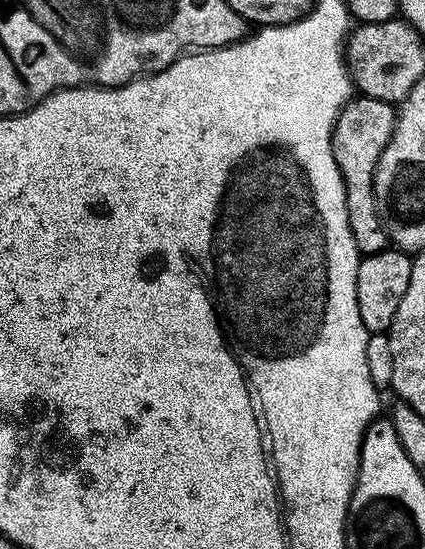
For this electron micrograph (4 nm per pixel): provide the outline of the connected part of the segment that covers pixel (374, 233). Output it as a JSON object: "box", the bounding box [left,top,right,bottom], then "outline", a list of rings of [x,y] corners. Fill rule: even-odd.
{"box":[332,96,396,255],"outline":[[[365,96],[351,97],[342,107],[332,132],[332,156],[340,168],[340,176],[346,189],[348,224],[352,228],[352,240],[356,240],[359,255],[375,254],[387,249],[386,229],[378,214],[374,199],[374,173],[376,164],[394,131],[396,110],[391,103]]]}

